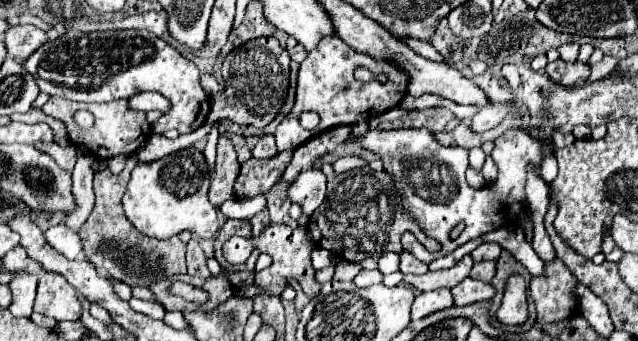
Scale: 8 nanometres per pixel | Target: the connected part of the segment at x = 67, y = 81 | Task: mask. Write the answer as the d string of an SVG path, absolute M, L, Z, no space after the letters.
M121 30L121 32L65 32L53 42L43 44L35 54L31 54L25 62L27 72L33 74L41 92L51 96L61 96L75 102L113 102L113 100L129 99L138 92L151 91L163 94L171 100L171 110L163 114L155 124L153 132L163 134L167 130L177 130L179 134L193 132L205 124L209 114L209 96L199 84L199 68L195 62L179 54L173 46L157 38L147 30Z

